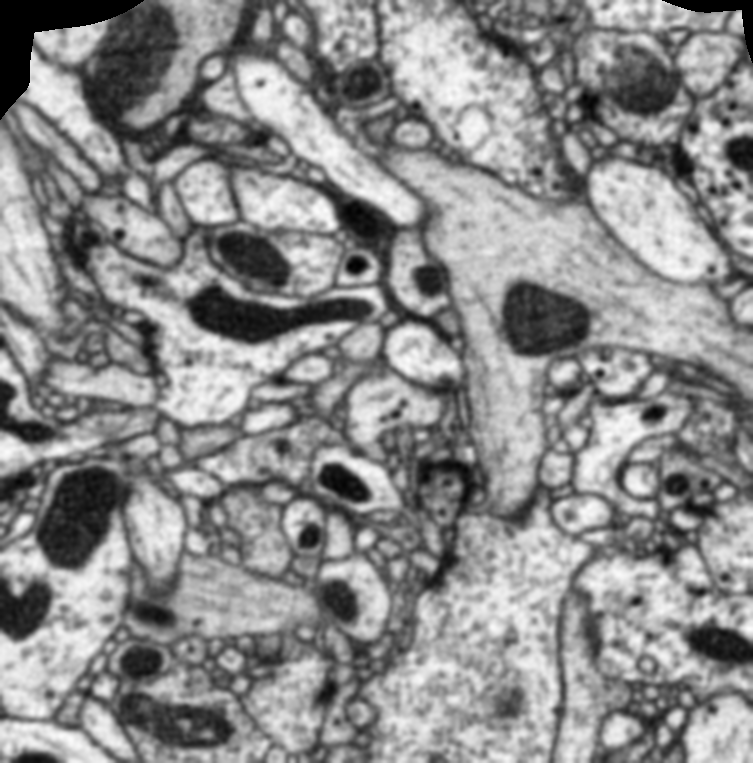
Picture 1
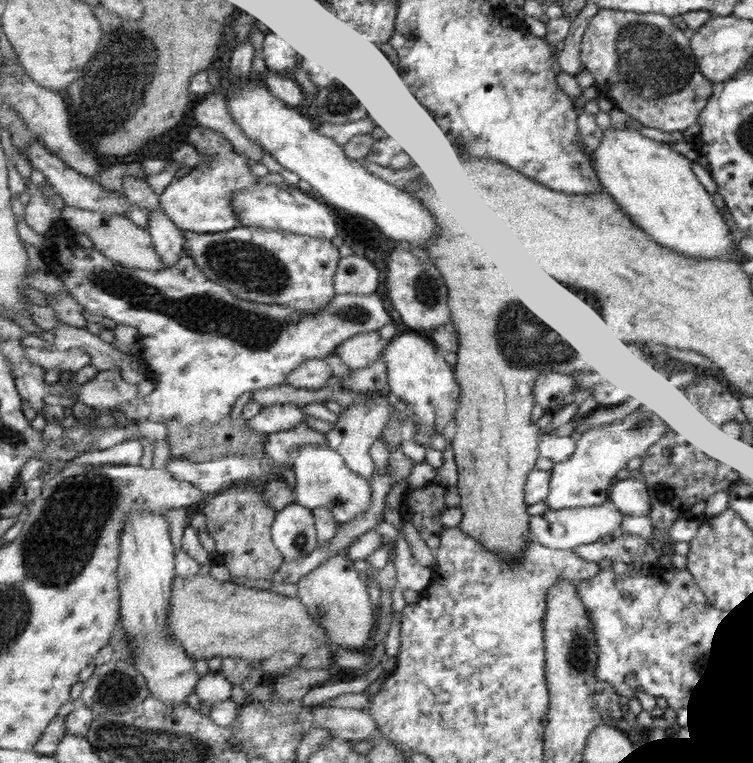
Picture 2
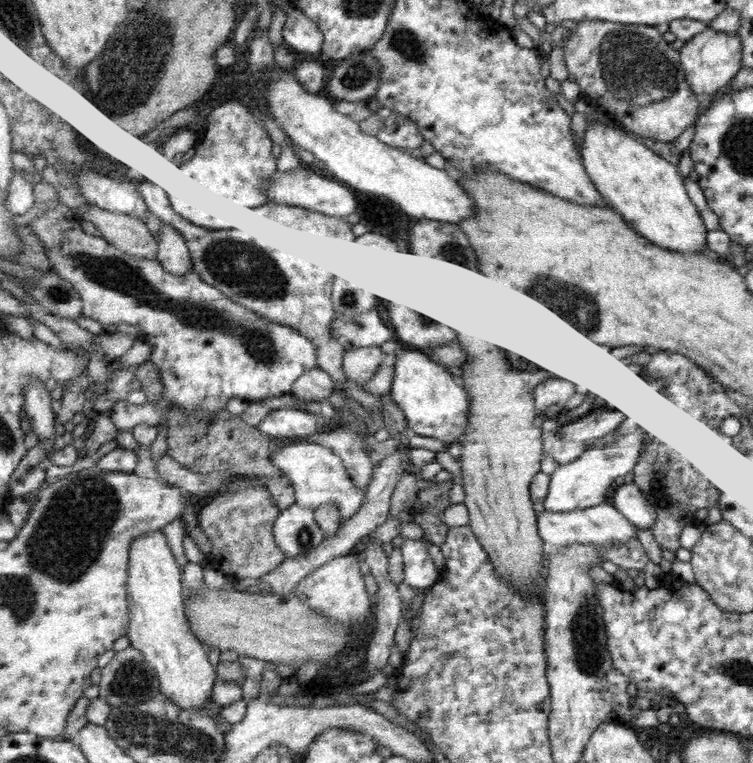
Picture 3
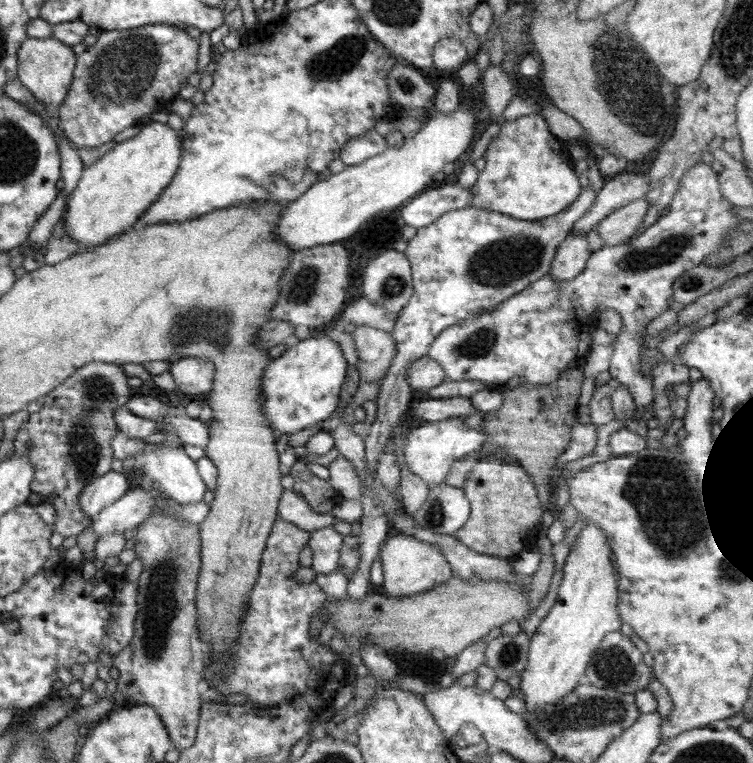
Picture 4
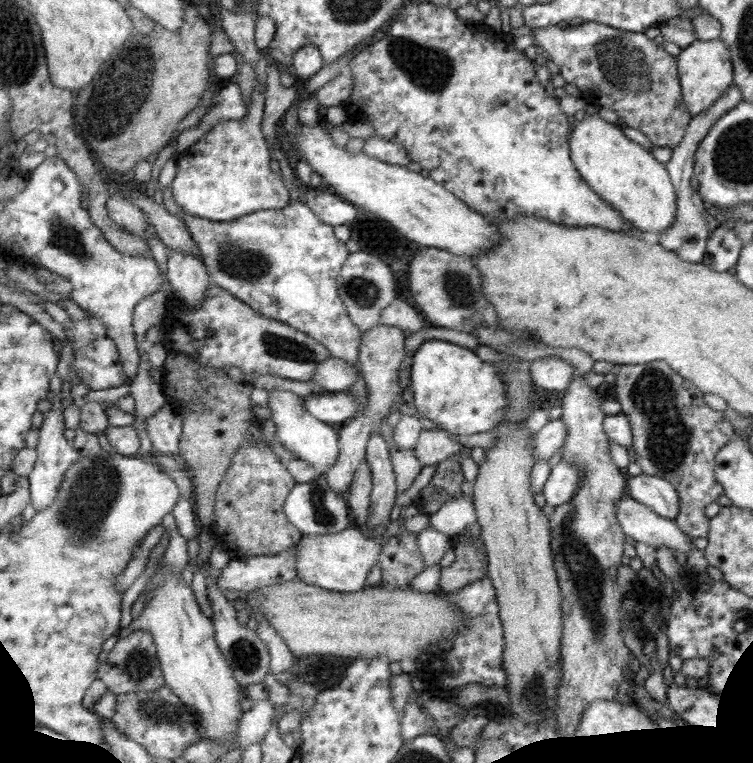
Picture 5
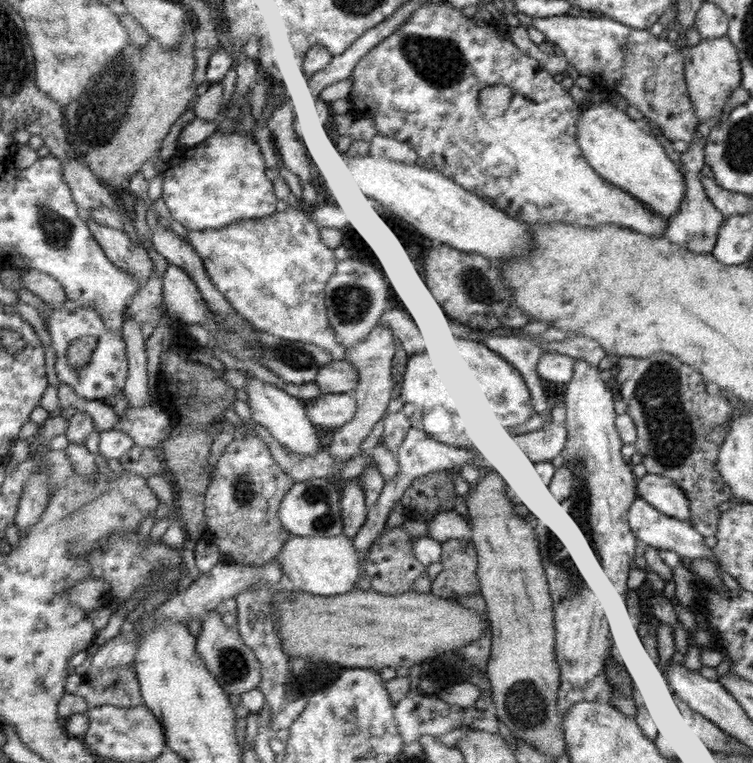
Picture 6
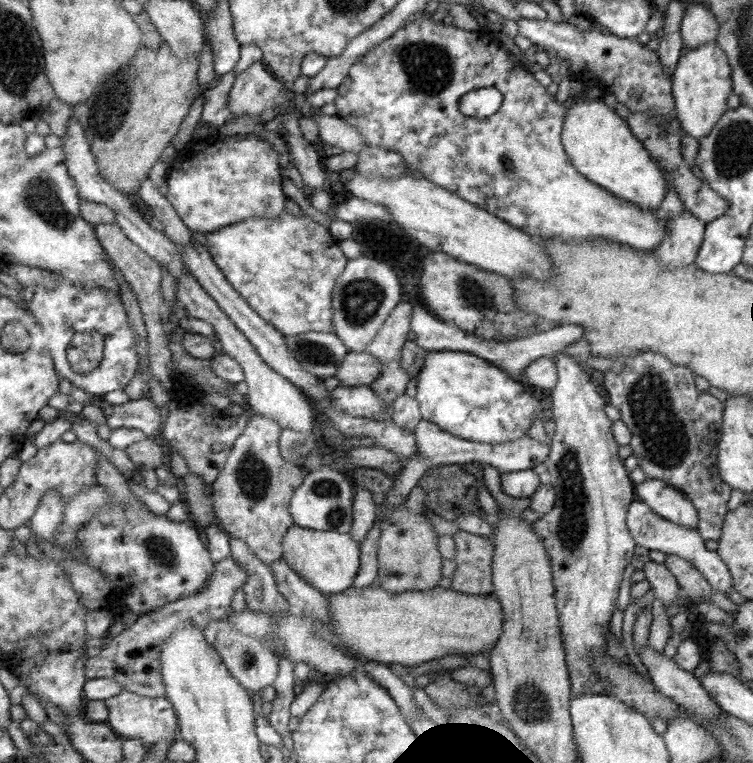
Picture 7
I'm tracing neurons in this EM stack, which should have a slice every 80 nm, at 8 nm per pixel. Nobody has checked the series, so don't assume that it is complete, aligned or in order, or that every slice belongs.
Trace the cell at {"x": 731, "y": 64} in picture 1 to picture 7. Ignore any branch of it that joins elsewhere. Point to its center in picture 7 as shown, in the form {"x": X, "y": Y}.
{"x": 703, "y": 81}

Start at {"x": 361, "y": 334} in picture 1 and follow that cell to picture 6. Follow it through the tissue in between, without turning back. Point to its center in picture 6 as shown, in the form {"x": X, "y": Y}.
{"x": 372, "y": 356}

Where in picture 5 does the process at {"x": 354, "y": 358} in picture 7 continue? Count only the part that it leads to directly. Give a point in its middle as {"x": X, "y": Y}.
{"x": 334, "y": 374}

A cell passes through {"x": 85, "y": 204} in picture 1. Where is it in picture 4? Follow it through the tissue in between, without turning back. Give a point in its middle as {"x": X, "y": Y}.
{"x": 617, "y": 227}

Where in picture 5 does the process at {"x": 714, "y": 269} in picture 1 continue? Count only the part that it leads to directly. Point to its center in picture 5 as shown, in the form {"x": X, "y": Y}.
{"x": 626, "y": 176}

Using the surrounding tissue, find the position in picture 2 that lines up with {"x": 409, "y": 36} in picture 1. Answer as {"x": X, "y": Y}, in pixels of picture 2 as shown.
{"x": 424, "y": 20}

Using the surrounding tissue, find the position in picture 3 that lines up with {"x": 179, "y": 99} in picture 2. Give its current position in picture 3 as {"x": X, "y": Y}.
{"x": 200, "y": 72}

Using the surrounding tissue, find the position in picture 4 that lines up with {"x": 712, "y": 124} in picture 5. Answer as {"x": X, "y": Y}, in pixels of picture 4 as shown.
{"x": 40, "y": 124}

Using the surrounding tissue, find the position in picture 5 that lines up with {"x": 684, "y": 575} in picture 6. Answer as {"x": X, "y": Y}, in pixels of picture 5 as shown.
{"x": 679, "y": 578}

